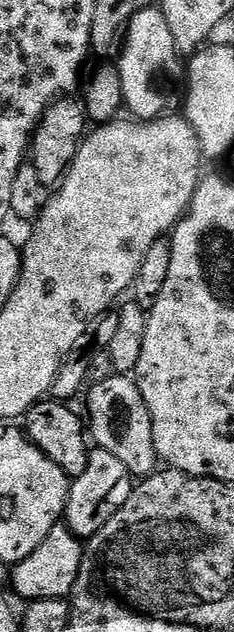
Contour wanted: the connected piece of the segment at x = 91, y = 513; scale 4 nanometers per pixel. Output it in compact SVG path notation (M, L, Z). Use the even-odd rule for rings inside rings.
M98 447L92 448L87 454L87 466L85 472L71 481L71 490L67 496L67 506L63 512L65 524L76 537L89 539L125 507L125 503L131 498L133 488L133 478L121 463L121 459L116 459L109 455L109 451Z

